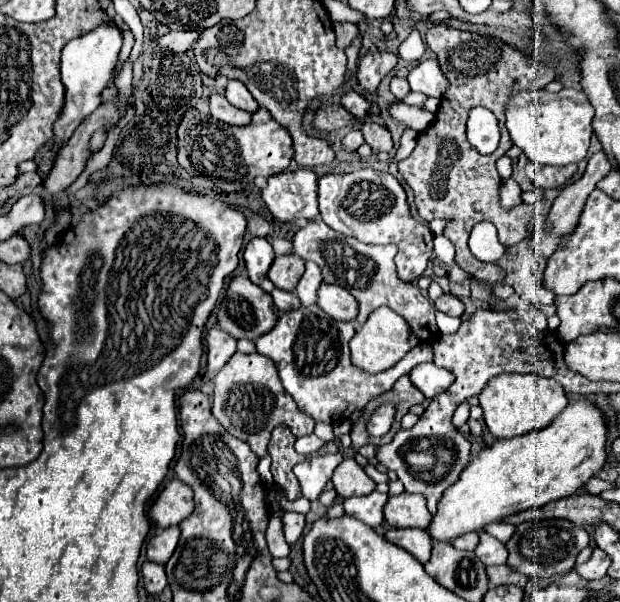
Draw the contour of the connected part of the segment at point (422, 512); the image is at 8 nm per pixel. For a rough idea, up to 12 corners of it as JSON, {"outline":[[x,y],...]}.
{"outline":[[395,495],[385,505],[391,527],[425,529],[423,495]]}

